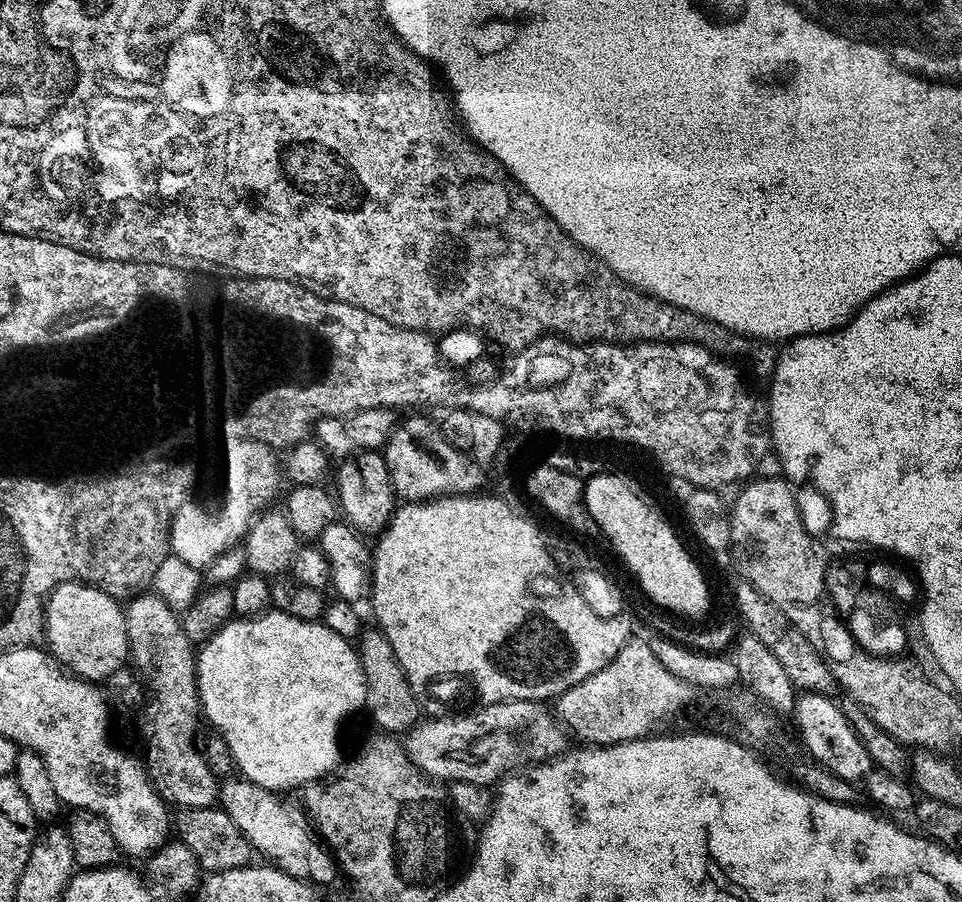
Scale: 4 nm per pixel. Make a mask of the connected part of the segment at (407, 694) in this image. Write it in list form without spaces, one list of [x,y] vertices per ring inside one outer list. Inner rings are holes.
[[[365,631],[363,633],[364,641],[358,644],[358,655],[360,657],[360,665],[364,671],[364,680],[368,684],[368,698],[366,701],[367,711],[372,711],[372,720],[377,724],[377,729],[383,730],[388,734],[404,734],[416,727],[422,716],[422,704],[418,699],[417,693],[414,691],[414,684],[410,681],[409,673],[404,671],[404,667],[400,665],[400,659],[396,657],[396,652],[392,648],[392,644],[384,637],[383,631],[376,632]]]

